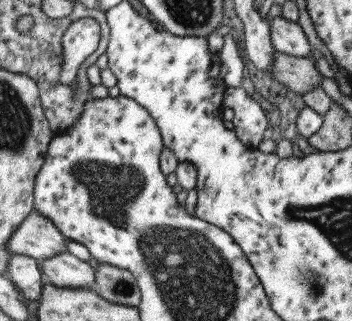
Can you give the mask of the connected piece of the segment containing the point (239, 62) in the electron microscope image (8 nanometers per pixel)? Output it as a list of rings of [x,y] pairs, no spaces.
[[[232,29],[223,31],[224,44],[218,57],[221,65],[220,77],[227,86],[239,87],[242,85],[244,61],[240,56]]]

